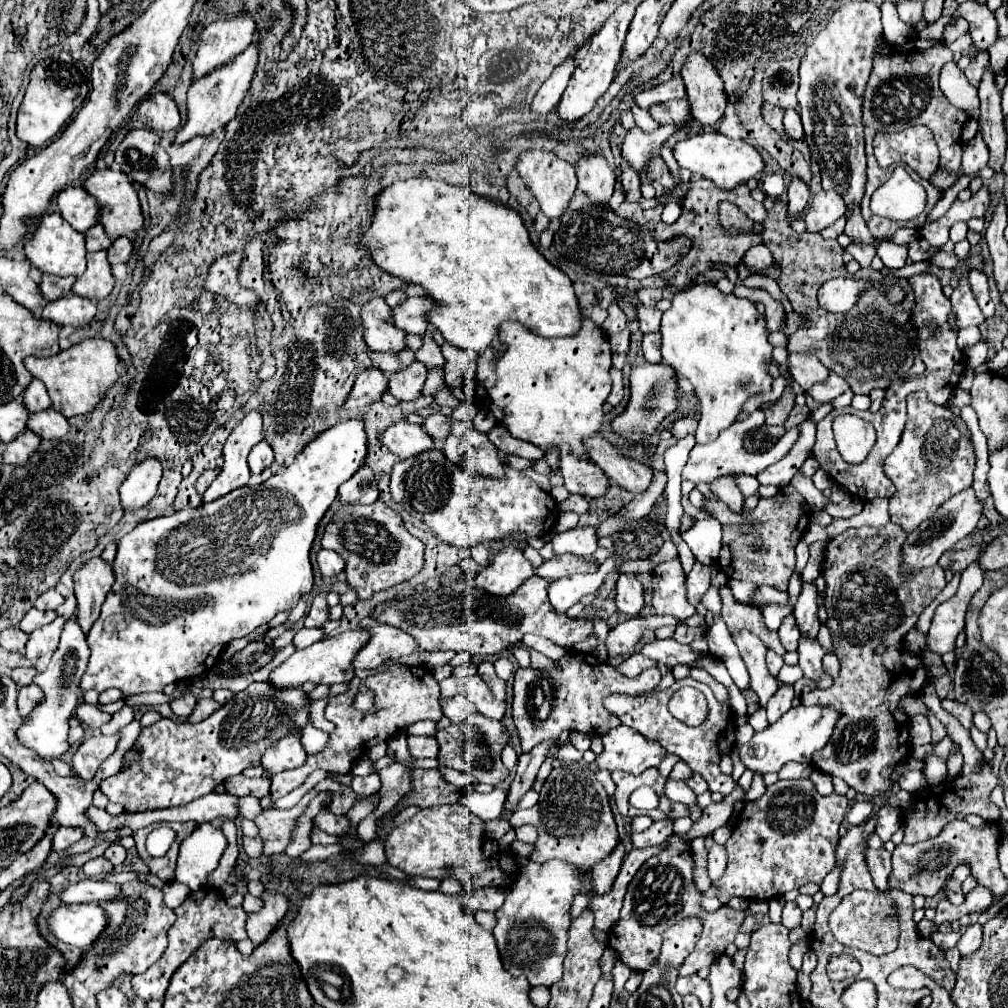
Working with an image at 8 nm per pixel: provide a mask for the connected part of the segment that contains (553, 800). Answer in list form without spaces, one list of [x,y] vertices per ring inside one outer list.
[[[572,761],[562,767],[554,767],[540,791],[538,803],[530,809],[518,809],[510,817],[510,823],[512,827],[530,823],[538,829],[538,841],[534,843],[530,861],[542,865],[556,857],[576,865],[582,873],[592,873],[592,867],[608,857],[620,843],[608,795],[586,761]]]

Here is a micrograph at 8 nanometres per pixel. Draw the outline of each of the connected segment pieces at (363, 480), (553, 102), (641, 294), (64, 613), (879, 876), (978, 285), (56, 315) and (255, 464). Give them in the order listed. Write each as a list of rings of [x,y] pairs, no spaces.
[[[362,465],[362,469],[358,469],[358,473],[354,473],[354,477],[342,485],[342,489],[338,491],[338,499],[344,505],[374,503],[378,499],[378,489],[376,489],[376,479],[370,467]]]
[[[568,59],[566,63],[562,63],[562,65],[550,75],[550,79],[544,81],[544,85],[538,89],[538,93],[534,95],[534,101],[532,101],[532,105],[530,105],[530,111],[532,111],[532,113],[546,115],[546,113],[550,113],[550,111],[558,105],[558,101],[560,101],[566,85],[568,85],[568,79],[570,79],[574,67],[576,67],[574,59]]]
[[[638,289],[638,299],[646,307],[656,307],[656,303],[662,299],[662,289]]]
[[[68,595],[66,601],[56,609],[56,613],[58,613],[60,617],[66,617],[66,621],[72,619],[72,617],[76,615],[76,601],[74,601],[74,595]]]
[[[868,849],[866,851],[866,861],[868,861],[868,867],[870,867],[870,875],[874,879],[874,885],[880,889],[880,891],[886,891],[890,887],[888,879],[890,879],[890,873],[892,873],[892,863],[890,863],[890,853],[886,849]]]
[[[972,269],[968,273],[968,283],[970,283],[970,289],[984,313],[984,317],[990,317],[990,295],[988,295],[988,277],[982,273],[982,271],[976,271]]]
[[[70,295],[46,305],[42,311],[42,319],[54,321],[56,325],[70,325],[70,327],[88,327],[90,321],[96,317],[96,303],[90,299],[82,299],[80,295]]]
[[[260,441],[248,455],[248,465],[252,475],[260,475],[266,467],[270,467],[274,461],[274,451],[266,441]]]

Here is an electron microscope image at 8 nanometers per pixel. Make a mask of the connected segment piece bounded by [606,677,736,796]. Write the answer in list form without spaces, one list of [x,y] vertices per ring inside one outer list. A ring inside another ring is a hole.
[[[688,677],[688,679],[676,679],[676,683],[660,693],[644,693],[640,697],[630,697],[628,695],[609,695],[606,697],[606,707],[612,711],[615,715],[620,717],[622,725],[642,733],[644,737],[650,737],[650,739],[656,739],[656,741],[662,741],[664,749],[668,753],[674,753],[678,757],[682,757],[682,761],[696,773],[700,773],[706,781],[708,781],[708,787],[711,792],[720,792],[724,796],[729,795],[736,783],[732,776],[725,775],[720,771],[718,761],[720,757],[728,751],[728,749],[734,749],[734,733],[736,733],[736,725],[734,725],[734,713],[732,709],[720,705],[712,693],[712,689],[706,685],[706,683],[698,683],[696,679]],[[682,685],[692,685],[700,691],[704,691],[706,699],[708,699],[708,717],[702,725],[698,727],[690,727],[686,723],[680,723],[678,719],[674,719],[670,713],[668,713],[668,699],[670,695],[680,689]]]

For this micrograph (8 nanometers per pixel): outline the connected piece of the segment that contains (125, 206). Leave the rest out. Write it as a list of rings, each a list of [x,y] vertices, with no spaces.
[[[96,169],[86,179],[84,189],[88,189],[88,193],[92,193],[100,201],[100,205],[104,207],[102,217],[100,217],[100,225],[104,225],[110,239],[116,241],[116,237],[124,237],[128,233],[136,233],[136,231],[144,229],[144,215],[142,215],[140,199],[138,199],[138,193],[126,173],[112,171],[112,169]]]

